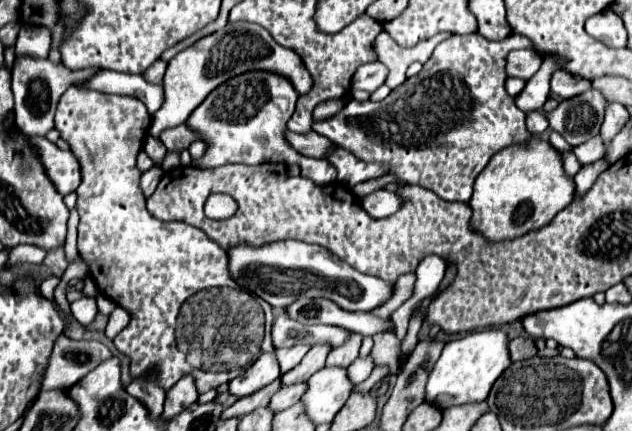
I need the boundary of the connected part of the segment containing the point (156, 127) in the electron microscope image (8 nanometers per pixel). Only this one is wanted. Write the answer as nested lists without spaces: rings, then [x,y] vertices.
[[[228,22],[224,28],[216,30],[216,34],[200,38],[198,42],[194,42],[192,46],[188,46],[186,50],[182,50],[168,62],[168,70],[166,70],[166,76],[162,82],[164,104],[152,116],[150,134],[158,138],[158,134],[162,130],[184,124],[188,120],[188,116],[192,114],[192,110],[198,104],[202,104],[202,100],[216,86],[226,82],[228,78],[238,76],[248,70],[270,70],[270,72],[284,74],[286,78],[292,80],[292,84],[300,96],[308,94],[308,90],[312,90],[312,76],[308,74],[302,58],[294,50],[288,50],[288,48],[280,46],[278,42],[274,42],[274,38],[262,26]]]

